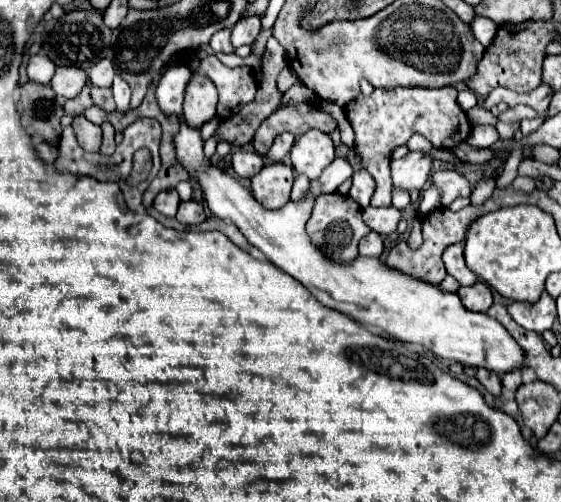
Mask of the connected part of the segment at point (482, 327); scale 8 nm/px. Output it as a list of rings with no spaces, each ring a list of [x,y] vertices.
[[[171,65],[157,81],[155,99],[163,115],[175,115],[179,119],[179,131],[173,137],[175,159],[191,177],[195,177],[197,185],[203,191],[207,207],[215,217],[231,221],[253,247],[257,247],[281,271],[303,283],[319,303],[351,315],[355,321],[377,329],[377,333],[389,335],[403,343],[419,343],[425,349],[433,351],[437,357],[453,359],[461,365],[485,367],[499,375],[521,367],[523,349],[519,349],[519,345],[503,329],[503,325],[499,325],[499,321],[495,321],[487,313],[465,311],[457,293],[441,291],[439,285],[391,269],[377,257],[357,257],[349,263],[337,263],[325,257],[317,245],[313,245],[311,237],[305,231],[305,223],[311,215],[315,199],[321,193],[335,193],[335,189],[353,175],[351,163],[347,159],[335,157],[335,161],[323,169],[321,177],[311,181],[307,197],[299,201],[289,201],[277,211],[263,209],[263,205],[255,201],[249,189],[245,189],[241,183],[237,183],[235,177],[231,177],[229,173],[219,169],[209,157],[205,157],[201,131],[185,123],[183,93],[189,77],[189,67]]]

